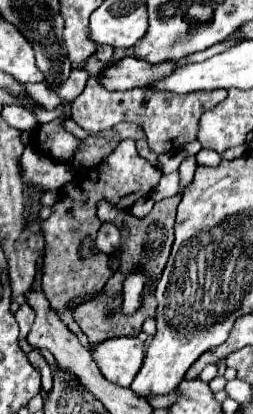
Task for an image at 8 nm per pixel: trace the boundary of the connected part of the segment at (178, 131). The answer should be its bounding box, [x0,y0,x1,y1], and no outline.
[72,76,226,152]

